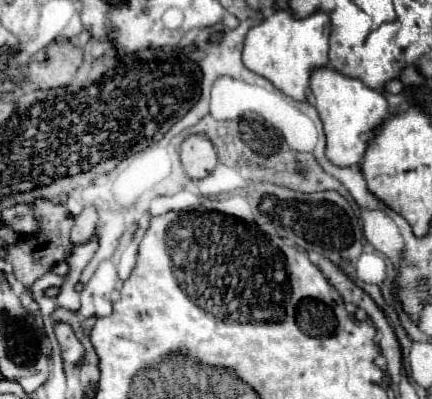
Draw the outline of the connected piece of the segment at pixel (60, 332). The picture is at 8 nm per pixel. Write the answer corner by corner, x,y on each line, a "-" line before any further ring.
56,322
56,324
54,324
54,332
56,332
56,338
58,338
58,342
60,342
64,362
68,362
68,364
78,364
78,362
82,360
82,356
84,356
84,346
82,346
80,340
76,338
72,326
66,324
66,322

